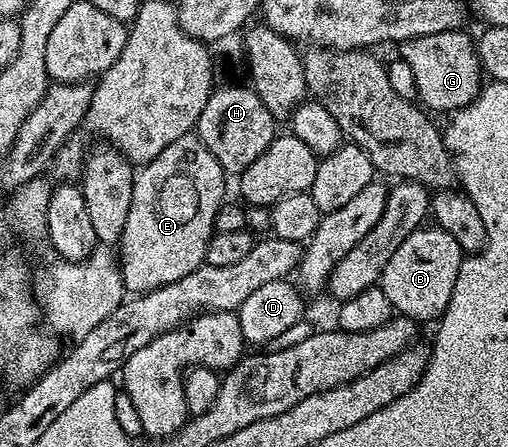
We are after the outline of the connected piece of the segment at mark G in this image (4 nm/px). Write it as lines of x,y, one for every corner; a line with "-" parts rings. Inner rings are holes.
465,30
432,33
432,37
416,37
401,44
400,57
408,61
412,73
416,73
416,89
423,108
431,112
453,113
479,98
484,86
484,72
478,64
475,40
466,34

